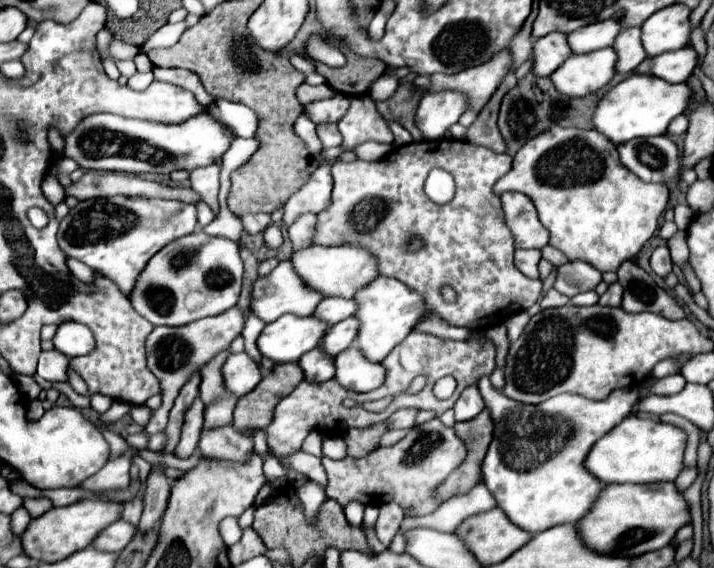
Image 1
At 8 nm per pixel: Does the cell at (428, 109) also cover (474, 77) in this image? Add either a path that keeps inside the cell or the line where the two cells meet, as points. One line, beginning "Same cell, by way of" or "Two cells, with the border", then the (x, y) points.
Two cells, with the border (429, 92), (438, 92), (446, 89), (452, 89), (452, 91), (461, 91), (464, 95), (468, 96), (468, 110), (459, 118), (458, 122)

